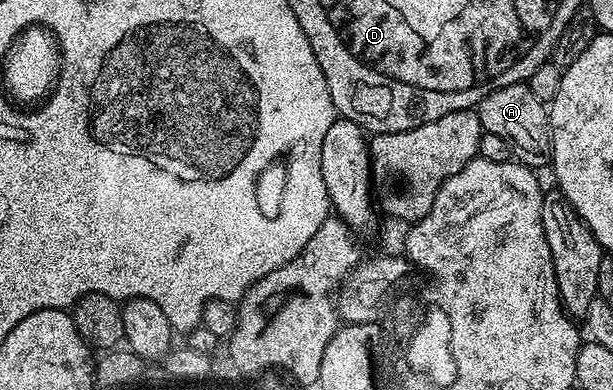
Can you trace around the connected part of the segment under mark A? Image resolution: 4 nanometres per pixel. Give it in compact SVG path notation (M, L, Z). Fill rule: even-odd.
M528 83L503 86L475 106L482 132L499 134L513 147L514 157L534 170L548 169L553 163L553 127L549 124L549 108L535 94Z

